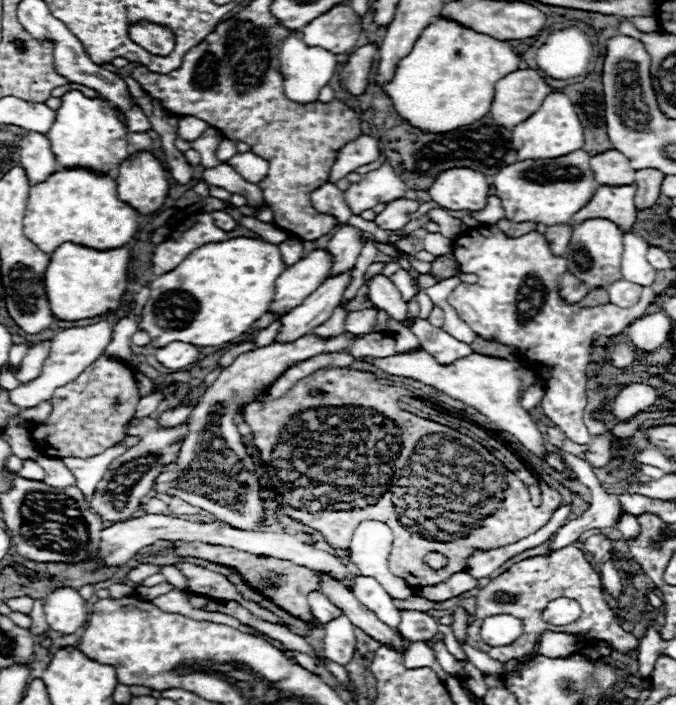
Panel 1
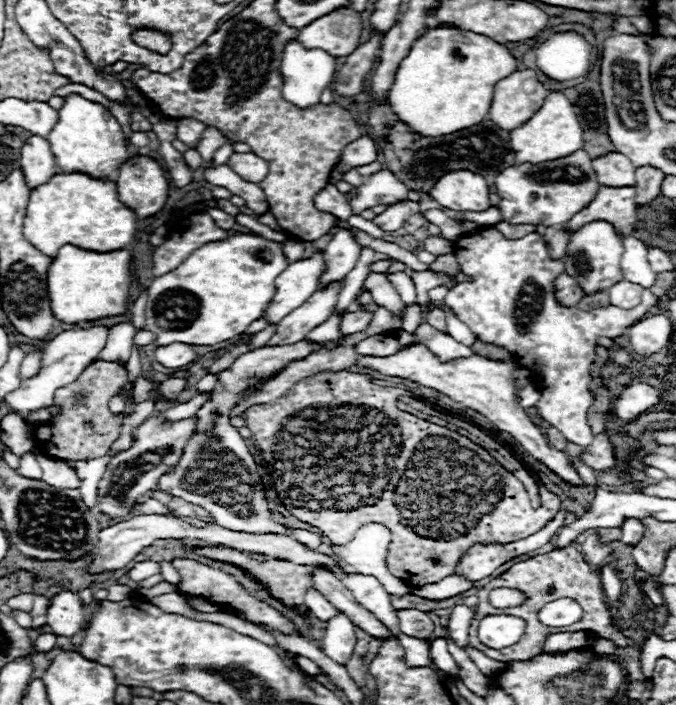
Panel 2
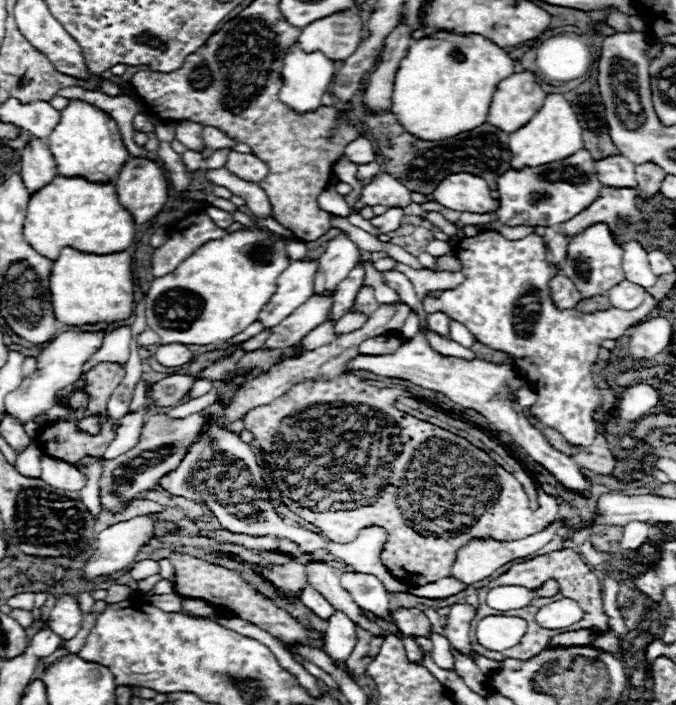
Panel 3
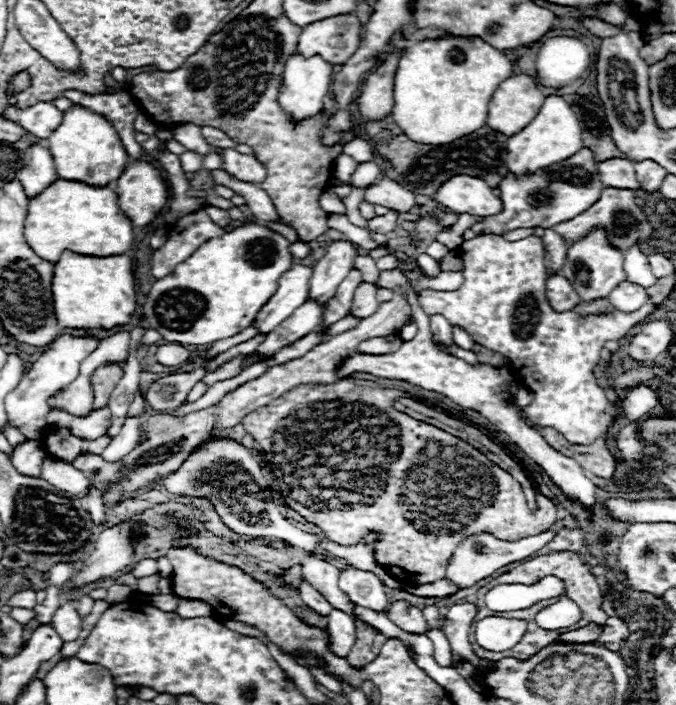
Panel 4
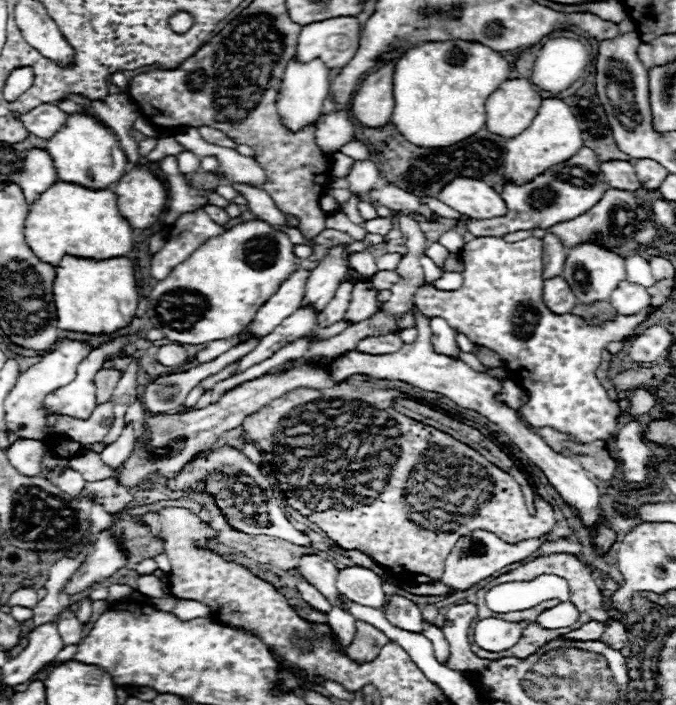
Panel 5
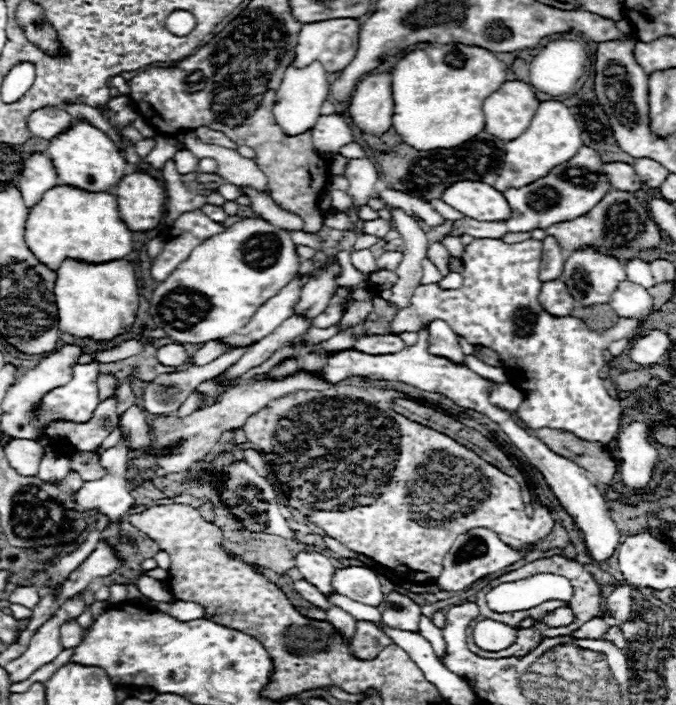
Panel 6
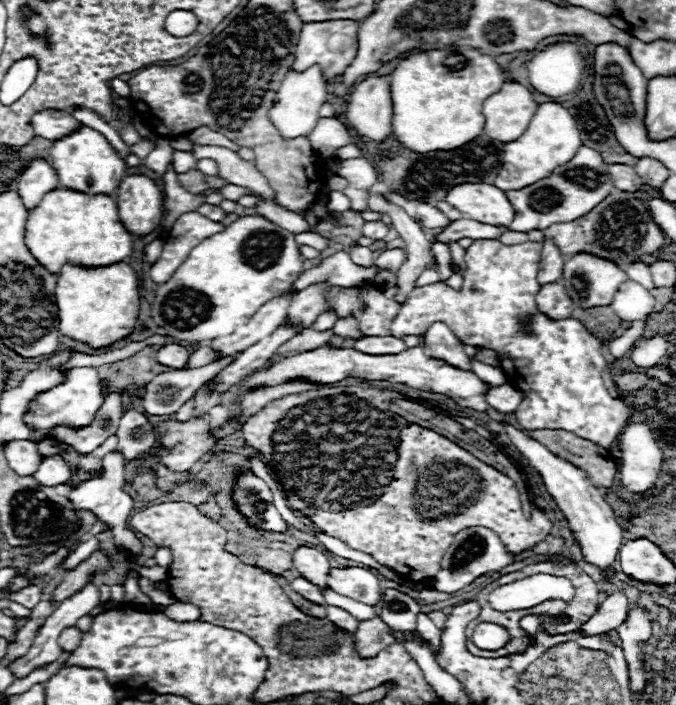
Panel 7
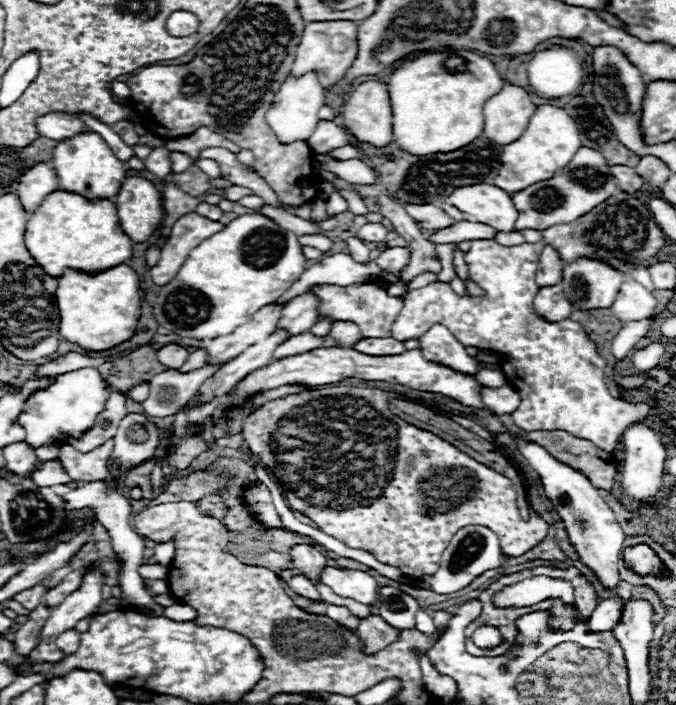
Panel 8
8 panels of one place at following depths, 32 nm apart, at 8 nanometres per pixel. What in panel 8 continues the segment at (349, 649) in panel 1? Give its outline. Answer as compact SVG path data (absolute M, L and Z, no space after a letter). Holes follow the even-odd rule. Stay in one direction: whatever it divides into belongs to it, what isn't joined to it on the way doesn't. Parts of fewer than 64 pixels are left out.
M328 604L328 610L326 610L326 616L330 616L334 622L350 628L350 630L356 630L358 624L360 624L360 618L354 616L346 606L336 606L336 604Z

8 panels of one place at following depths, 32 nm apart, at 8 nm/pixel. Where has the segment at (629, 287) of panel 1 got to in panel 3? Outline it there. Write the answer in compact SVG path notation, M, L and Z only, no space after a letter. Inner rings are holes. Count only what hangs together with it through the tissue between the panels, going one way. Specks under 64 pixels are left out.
M628 280L616 284L610 292L608 292L608 298L610 298L610 304L614 308L620 308L620 310L634 310L642 304L644 300L644 288L638 286L638 284L632 284Z

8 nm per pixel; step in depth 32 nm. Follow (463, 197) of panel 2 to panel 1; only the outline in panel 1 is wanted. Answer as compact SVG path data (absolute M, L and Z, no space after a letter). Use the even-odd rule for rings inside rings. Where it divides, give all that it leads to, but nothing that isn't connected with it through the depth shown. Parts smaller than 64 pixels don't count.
M452 168L442 172L432 188L430 198L448 210L484 210L488 200L488 182L476 170Z

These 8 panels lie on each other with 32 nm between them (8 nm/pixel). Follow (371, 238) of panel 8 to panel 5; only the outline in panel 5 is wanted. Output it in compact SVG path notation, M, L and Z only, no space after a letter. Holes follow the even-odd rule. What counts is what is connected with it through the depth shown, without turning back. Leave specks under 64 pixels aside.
M394 216L374 218L374 220L368 220L368 222L364 224L364 230L366 230L368 234L380 234L380 236L388 234L392 228L394 228Z

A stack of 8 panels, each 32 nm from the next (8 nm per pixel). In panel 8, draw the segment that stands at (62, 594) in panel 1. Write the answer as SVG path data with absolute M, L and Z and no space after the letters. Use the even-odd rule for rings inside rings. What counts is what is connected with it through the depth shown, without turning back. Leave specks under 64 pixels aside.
M66 630L58 636L58 648L68 656L72 654L74 650L78 650L78 644L80 644L80 634L76 630Z

